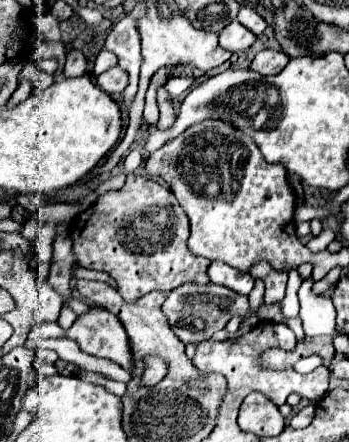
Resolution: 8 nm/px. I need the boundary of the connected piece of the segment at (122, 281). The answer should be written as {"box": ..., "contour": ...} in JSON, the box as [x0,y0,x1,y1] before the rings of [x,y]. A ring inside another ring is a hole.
{"box":[69,174,209,302],"contour":[[[129,174],[125,186],[117,192],[103,194],[93,206],[77,214],[71,222],[69,236],[73,238],[75,258],[79,266],[91,270],[103,270],[119,284],[119,292],[125,300],[133,302],[147,292],[171,292],[181,284],[207,284],[209,260],[193,256],[187,248],[189,218],[179,206],[171,190],[145,176]],[[157,208],[157,214],[165,212],[165,220],[145,220],[147,212]]]}

